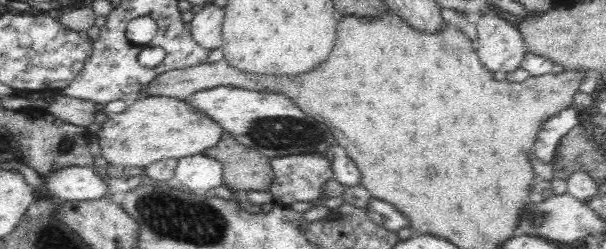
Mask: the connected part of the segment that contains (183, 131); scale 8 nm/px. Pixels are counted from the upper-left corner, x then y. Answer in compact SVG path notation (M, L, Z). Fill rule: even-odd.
M164 96L145 97L134 102L115 100L105 105L107 120L93 136L100 147L100 155L113 166L144 169L158 160L200 155L206 148L217 144L223 129L209 117L195 111L186 99Z

